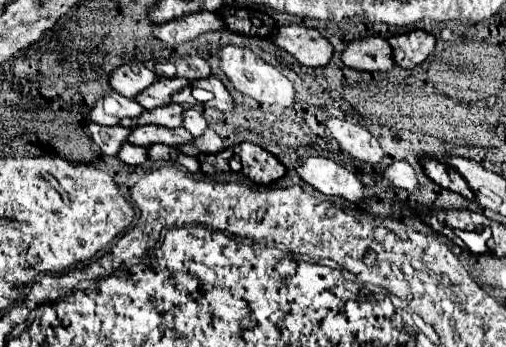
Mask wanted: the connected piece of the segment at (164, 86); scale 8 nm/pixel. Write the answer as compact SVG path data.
M159 78L151 88L147 88L145 92L141 92L137 96L137 102L145 108L157 108L157 106L165 106L171 102L171 96L179 90L183 90L185 86L189 86L191 82L185 78Z

